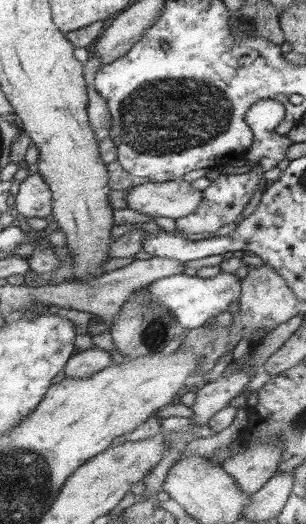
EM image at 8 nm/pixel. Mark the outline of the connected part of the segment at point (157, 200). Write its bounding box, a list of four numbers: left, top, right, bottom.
[125,179,202,220]

